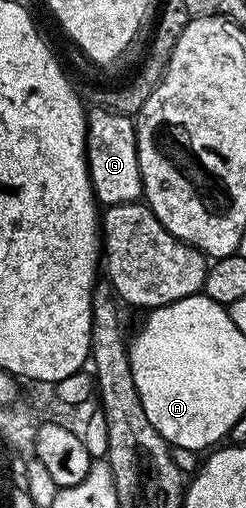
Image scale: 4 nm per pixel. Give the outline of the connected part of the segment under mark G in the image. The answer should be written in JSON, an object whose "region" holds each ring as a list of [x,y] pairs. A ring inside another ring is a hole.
{"region":[[[103,108],[104,110],[87,111],[88,115],[88,175],[92,181],[92,193],[101,207],[107,208],[139,202],[144,196],[144,181],[138,164],[138,144],[136,143],[136,123],[129,115],[120,114],[117,110]]]}

